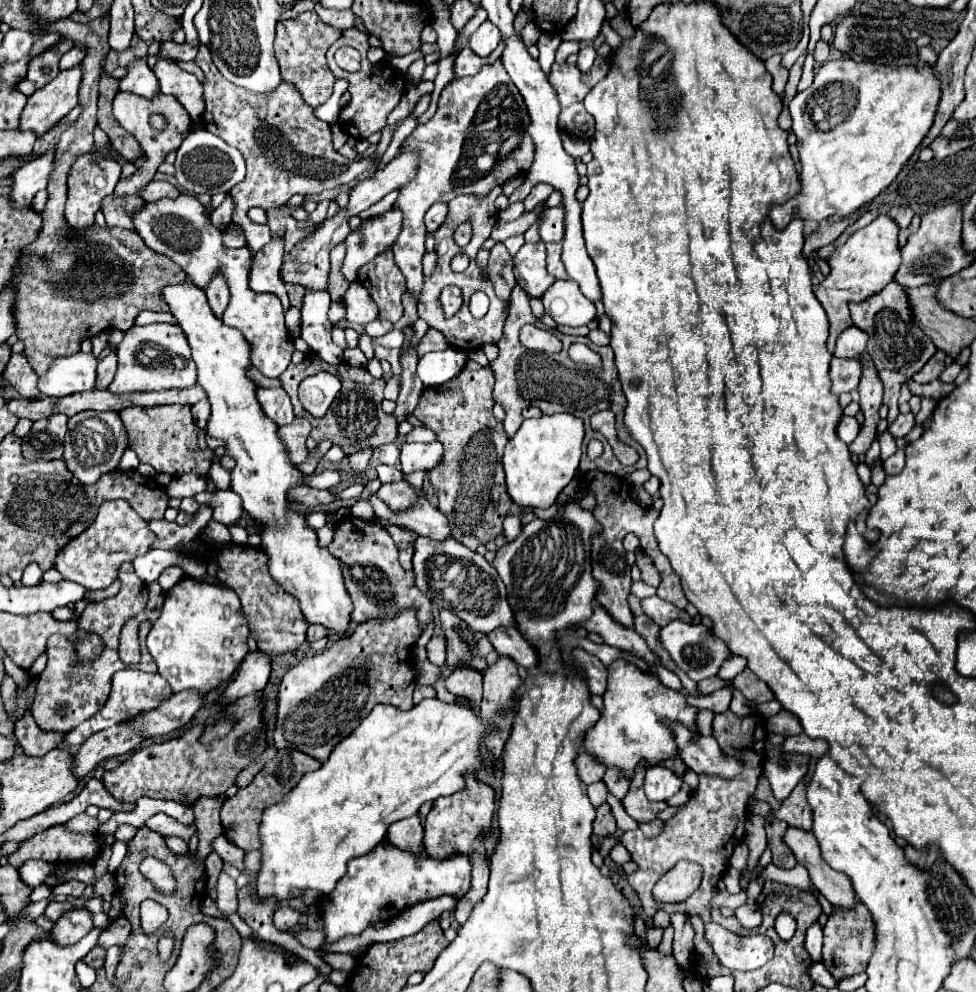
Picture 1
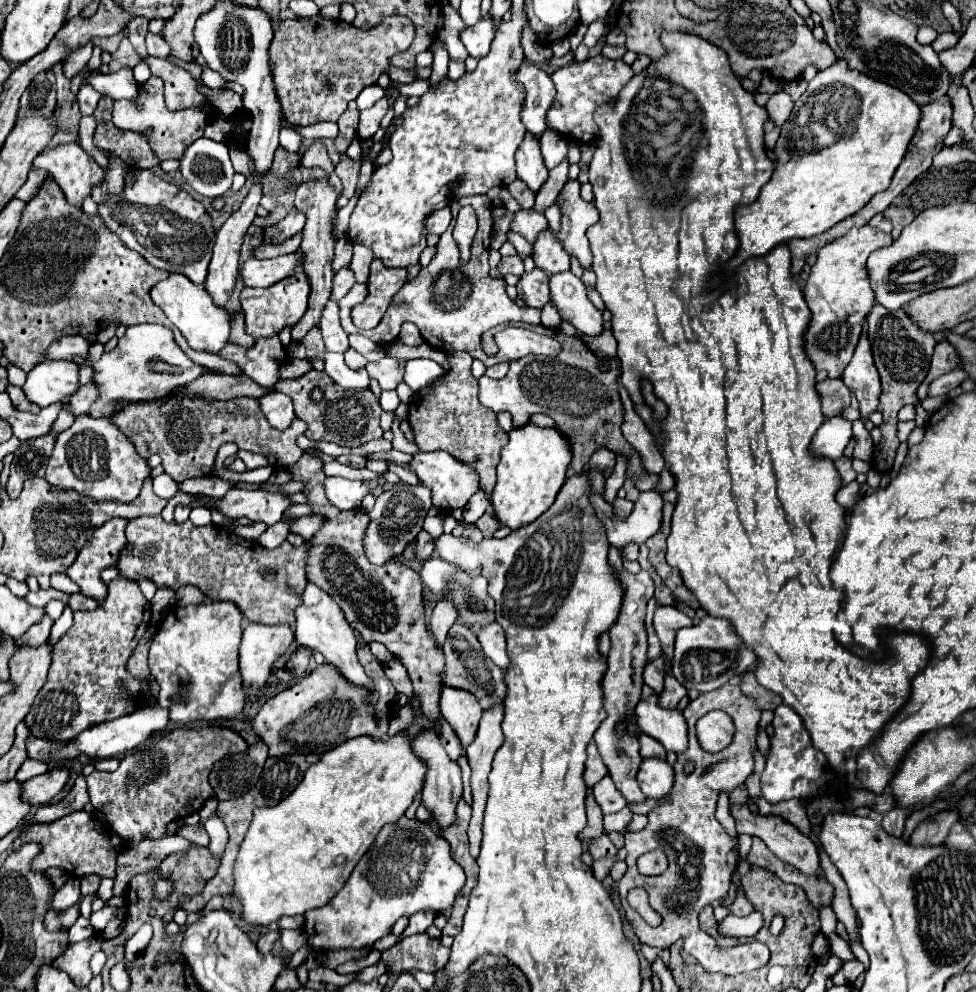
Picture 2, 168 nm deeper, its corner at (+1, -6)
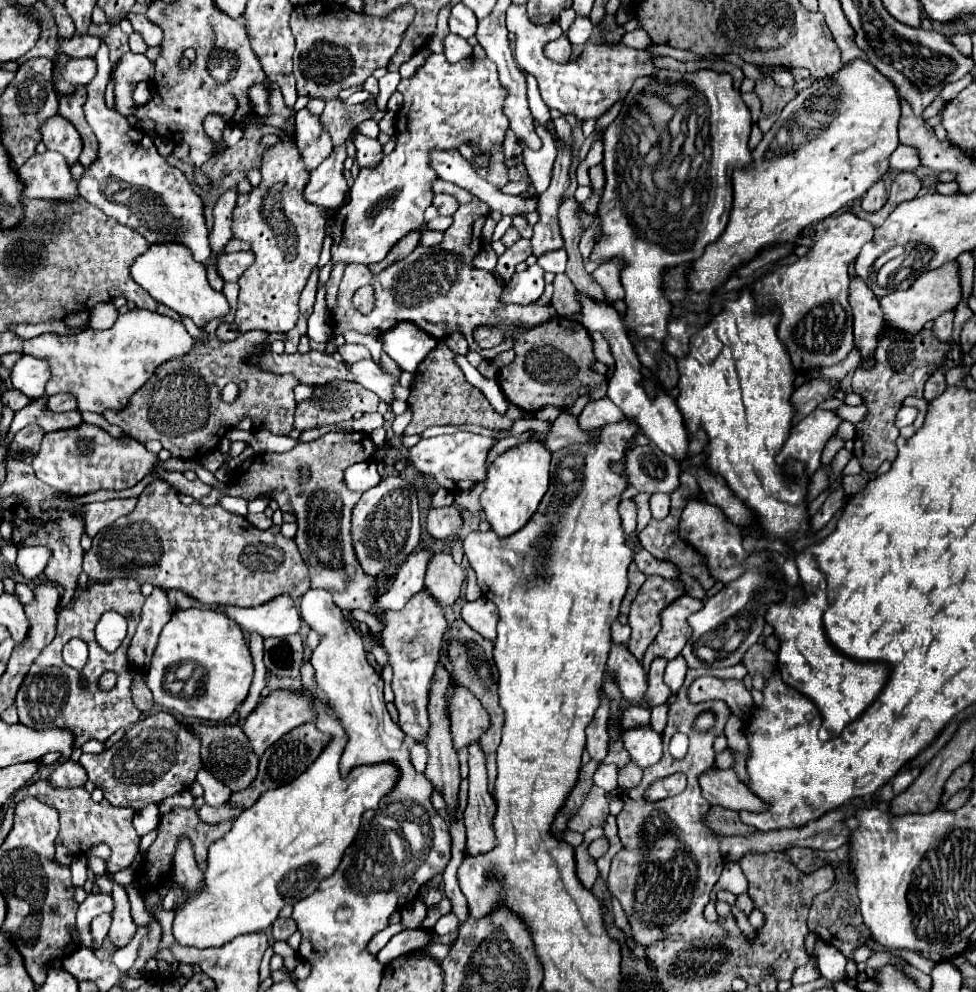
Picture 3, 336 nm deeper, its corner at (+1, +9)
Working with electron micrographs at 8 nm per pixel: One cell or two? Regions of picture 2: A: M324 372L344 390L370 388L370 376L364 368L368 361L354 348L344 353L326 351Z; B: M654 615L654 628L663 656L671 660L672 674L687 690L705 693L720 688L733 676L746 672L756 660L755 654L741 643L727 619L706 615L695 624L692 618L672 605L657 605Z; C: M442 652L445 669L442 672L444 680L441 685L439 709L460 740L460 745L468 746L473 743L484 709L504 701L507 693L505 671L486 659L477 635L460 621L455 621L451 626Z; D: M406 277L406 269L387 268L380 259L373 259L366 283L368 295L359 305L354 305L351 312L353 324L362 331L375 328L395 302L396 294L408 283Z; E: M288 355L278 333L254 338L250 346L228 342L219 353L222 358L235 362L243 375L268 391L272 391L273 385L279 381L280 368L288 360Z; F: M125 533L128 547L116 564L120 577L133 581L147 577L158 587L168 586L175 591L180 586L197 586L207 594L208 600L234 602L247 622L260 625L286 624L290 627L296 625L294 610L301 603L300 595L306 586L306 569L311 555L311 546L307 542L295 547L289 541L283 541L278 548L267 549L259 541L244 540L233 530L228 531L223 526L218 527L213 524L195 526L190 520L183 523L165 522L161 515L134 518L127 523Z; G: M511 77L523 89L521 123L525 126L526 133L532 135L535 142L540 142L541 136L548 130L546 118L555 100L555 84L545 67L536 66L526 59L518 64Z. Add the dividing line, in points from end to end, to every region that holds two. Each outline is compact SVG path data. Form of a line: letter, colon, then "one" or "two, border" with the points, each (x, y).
A: two, border (344, 353), (343, 360), (350, 367), (353, 369), (363, 368)
B: two, border (694, 625), (681, 627), (676, 632), (671, 659)
C: two, border (443, 683), (465, 689), (476, 698), (478, 704), (483, 709)
D: one
E: one
F: one
G: one

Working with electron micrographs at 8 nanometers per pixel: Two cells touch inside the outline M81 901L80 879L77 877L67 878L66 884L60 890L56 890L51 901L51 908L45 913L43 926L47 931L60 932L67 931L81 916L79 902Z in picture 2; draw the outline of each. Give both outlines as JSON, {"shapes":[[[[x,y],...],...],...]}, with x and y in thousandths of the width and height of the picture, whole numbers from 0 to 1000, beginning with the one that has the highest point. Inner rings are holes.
{"shapes":[[[[69,885],[68,891],[61,897],[57,897],[52,908],[52,916],[64,918],[68,915],[80,912],[83,908],[82,886]]],[[[81,912],[68,915],[64,918],[57,918],[51,915],[46,920],[44,933],[48,939],[51,940],[68,940],[70,935],[73,935],[73,933],[77,931],[81,923],[83,923],[82,921],[83,917]]]]}

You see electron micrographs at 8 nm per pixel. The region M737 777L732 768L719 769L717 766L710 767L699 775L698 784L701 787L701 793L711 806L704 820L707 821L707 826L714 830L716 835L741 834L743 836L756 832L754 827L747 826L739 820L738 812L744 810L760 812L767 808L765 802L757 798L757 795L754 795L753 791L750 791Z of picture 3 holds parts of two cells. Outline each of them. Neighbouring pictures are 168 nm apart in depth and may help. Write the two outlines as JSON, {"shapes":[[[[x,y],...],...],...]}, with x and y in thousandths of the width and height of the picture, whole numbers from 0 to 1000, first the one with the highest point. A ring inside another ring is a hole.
{"shapes":[[[[732,772],[721,776],[715,784],[720,804],[728,814],[739,813],[754,819],[785,817],[784,808],[776,804],[755,783],[750,774],[737,775]]],[[[730,813],[721,827],[734,842],[759,841],[761,843],[775,839],[773,834],[765,833],[757,827],[756,819],[739,813]]]]}

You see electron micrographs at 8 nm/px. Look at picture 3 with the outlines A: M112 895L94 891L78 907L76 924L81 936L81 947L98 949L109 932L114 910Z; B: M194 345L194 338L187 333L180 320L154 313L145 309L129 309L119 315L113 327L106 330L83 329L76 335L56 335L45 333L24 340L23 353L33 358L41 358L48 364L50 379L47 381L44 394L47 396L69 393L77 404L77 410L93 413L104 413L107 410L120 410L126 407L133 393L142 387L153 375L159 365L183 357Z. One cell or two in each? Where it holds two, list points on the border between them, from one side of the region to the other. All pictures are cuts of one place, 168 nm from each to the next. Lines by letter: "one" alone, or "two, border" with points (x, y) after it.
A: two, border (111, 914), (102, 913), (90, 922), (92, 945)
B: one

